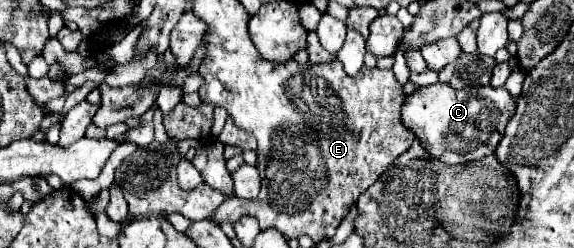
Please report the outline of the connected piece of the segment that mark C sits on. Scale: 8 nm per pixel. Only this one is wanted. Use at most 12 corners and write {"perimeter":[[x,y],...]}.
{"perimeter":[[423,86],[401,120],[447,164],[495,152],[505,88]]}

